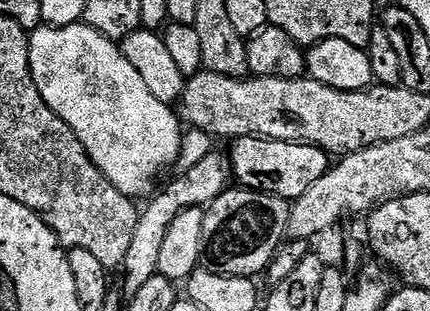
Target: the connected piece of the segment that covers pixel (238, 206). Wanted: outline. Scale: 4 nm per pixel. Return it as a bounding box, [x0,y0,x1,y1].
[203,187,292,278]

